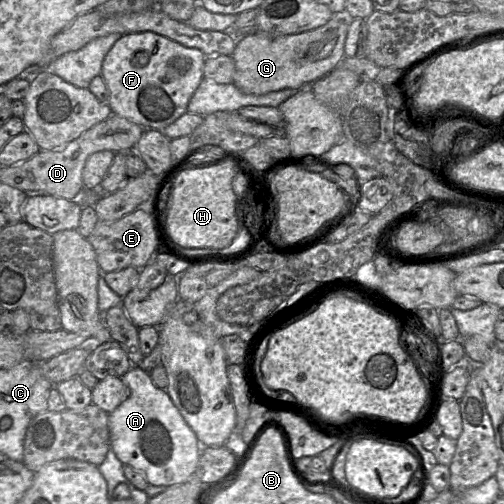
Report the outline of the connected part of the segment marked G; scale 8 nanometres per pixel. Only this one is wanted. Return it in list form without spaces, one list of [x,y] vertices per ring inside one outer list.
[[[334,15],[325,25],[298,34],[269,36],[250,33],[237,38],[232,54],[235,63],[234,84],[246,94],[263,95],[286,88],[301,88],[333,71],[345,57],[345,40],[350,19]]]

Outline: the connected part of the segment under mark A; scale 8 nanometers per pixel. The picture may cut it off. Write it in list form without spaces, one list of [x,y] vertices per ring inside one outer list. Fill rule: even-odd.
[[[133,366],[123,377],[130,396],[109,414],[110,448],[124,464],[141,471],[151,485],[170,487],[187,482],[195,473],[202,450],[195,432],[173,403],[166,389],[158,388],[150,373]]]

